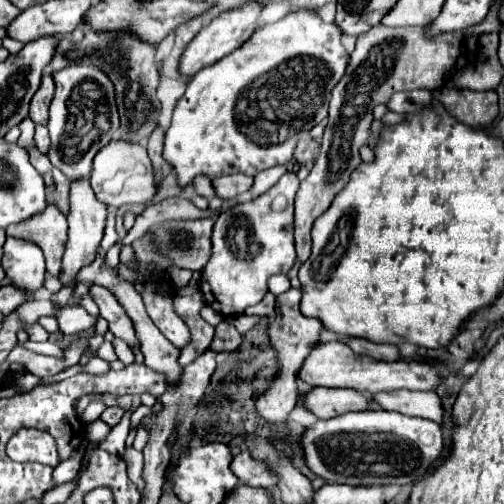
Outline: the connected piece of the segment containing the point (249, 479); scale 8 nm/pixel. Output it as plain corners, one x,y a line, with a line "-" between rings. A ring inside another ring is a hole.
240,451
232,459
230,469
240,479
242,485
250,485
250,483
274,483
276,485
276,477
272,475
272,471
264,463
250,459
248,451

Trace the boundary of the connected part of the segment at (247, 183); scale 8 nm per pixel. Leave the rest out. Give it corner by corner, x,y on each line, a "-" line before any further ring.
244,174
228,175
228,177
220,177
214,179
214,191
218,197
222,199
232,199
249,191
253,185
254,177
246,177

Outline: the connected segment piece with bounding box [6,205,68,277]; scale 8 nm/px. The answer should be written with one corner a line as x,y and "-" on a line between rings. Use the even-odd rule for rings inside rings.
48,205
44,213
24,223
6,227
6,237
18,237
36,243
44,251
46,271
54,277
60,277
62,255
68,241
68,223
58,207

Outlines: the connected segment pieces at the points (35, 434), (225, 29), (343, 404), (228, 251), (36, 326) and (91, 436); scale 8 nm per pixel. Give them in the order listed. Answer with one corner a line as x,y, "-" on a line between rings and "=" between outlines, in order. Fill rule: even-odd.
20,429
6,445
6,453
14,461
37,461
56,467
60,463
53,437
38,429
=
250,3
244,5
242,9
232,9
222,13
220,17
216,17
210,25
202,27
200,33
188,43
188,47
184,49
180,63
178,63
178,71
186,77
194,77
200,69
216,63
218,59
222,59
224,55
232,53
236,47
240,47
246,39
250,39
250,35
254,33
254,25
256,25
256,17
260,15
262,7
258,3
=
312,387
304,393
304,407
318,419
332,419
346,411
360,411
370,407
370,399
354,389
=
286,173
270,191
260,195
258,199
238,203
236,207
226,207
214,225
212,233
212,257
206,267
200,271
202,281
200,290
205,304
223,316
243,314
249,306
260,302
268,293
268,279
276,273
286,275
296,263
296,247
294,247
294,197
300,187
296,173
=
38,322
28,323
26,332
29,335
29,339
34,342
45,342
49,339
49,333
=
97,419
87,428
87,439
90,442
100,441
104,439
110,432
111,427
104,423
101,419

